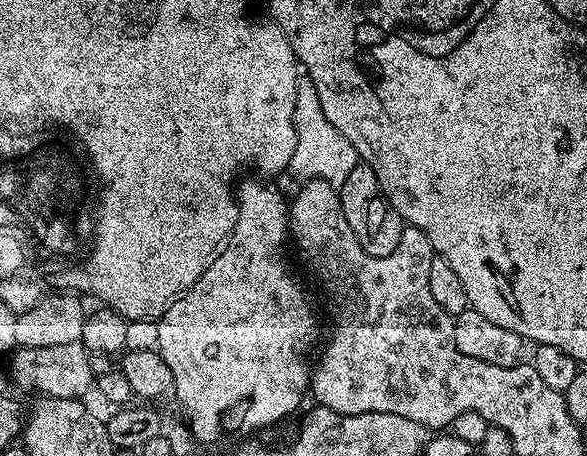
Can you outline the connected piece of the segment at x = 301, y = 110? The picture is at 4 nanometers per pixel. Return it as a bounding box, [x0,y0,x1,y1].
[289,78,360,186]

